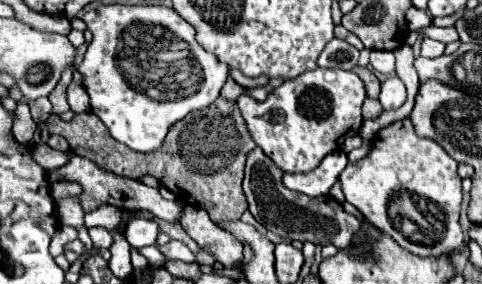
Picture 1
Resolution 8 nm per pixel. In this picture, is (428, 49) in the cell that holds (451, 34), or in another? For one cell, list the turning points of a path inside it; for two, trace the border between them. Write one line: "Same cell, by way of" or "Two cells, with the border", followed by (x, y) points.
Two cells, with the border (422, 37), (428, 37), (429, 39), (434, 39), (435, 41), (441, 41), (441, 43), (444, 43), (446, 46)

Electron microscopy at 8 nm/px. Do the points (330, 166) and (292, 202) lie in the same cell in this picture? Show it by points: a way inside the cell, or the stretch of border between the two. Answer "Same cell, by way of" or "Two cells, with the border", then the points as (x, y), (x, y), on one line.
Two cells, with the border (284, 174), (282, 180), (287, 189), (308, 195), (309, 197), (312, 197), (314, 199), (321, 198), (322, 196), (328, 196)

